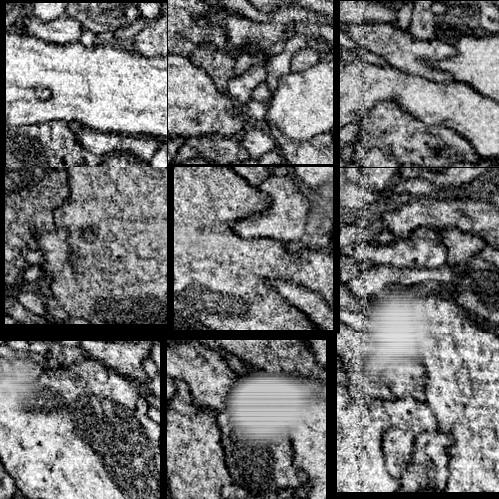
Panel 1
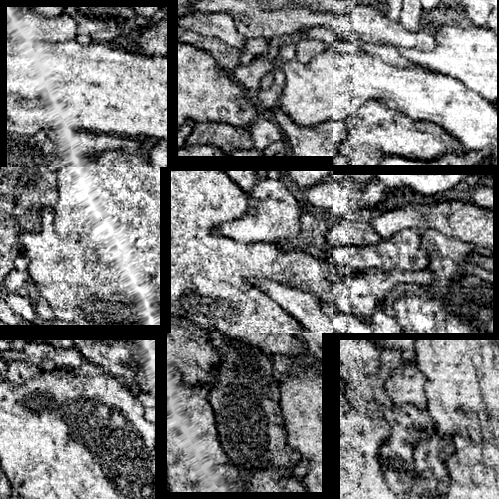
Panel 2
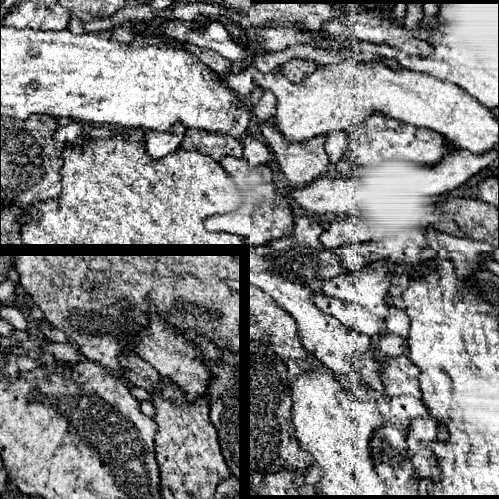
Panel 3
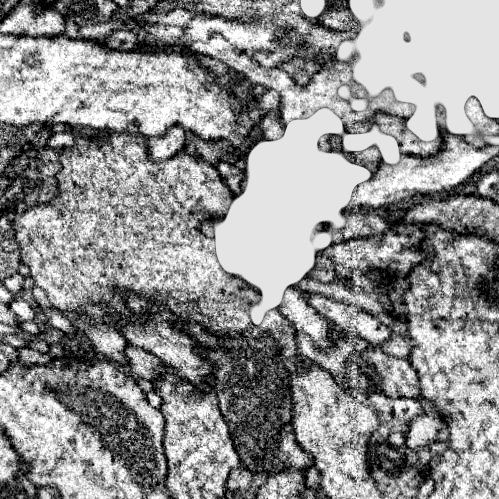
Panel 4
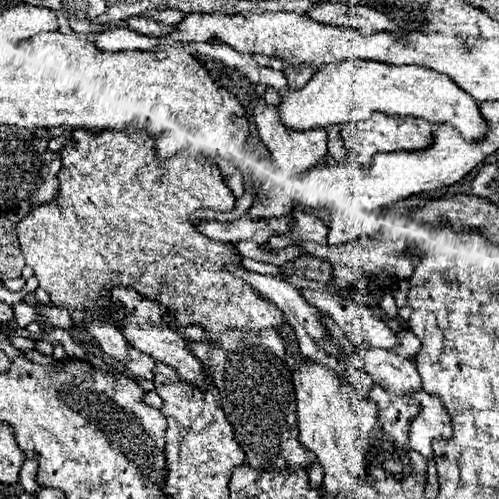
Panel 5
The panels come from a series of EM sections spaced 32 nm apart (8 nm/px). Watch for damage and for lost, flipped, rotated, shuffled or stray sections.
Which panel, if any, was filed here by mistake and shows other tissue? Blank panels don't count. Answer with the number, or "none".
none

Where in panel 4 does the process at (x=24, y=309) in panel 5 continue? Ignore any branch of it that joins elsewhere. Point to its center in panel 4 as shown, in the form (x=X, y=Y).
(x=22, y=309)

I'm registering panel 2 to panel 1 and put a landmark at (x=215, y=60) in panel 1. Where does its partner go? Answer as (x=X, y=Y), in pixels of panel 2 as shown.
(x=223, y=49)

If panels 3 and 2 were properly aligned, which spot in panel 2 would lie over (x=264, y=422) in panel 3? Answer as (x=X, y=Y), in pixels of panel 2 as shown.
(x=252, y=415)

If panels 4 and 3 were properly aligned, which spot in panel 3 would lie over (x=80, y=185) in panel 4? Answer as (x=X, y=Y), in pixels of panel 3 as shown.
(x=81, y=179)

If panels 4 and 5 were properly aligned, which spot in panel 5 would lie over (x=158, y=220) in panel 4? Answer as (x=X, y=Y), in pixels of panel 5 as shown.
(x=162, y=221)

